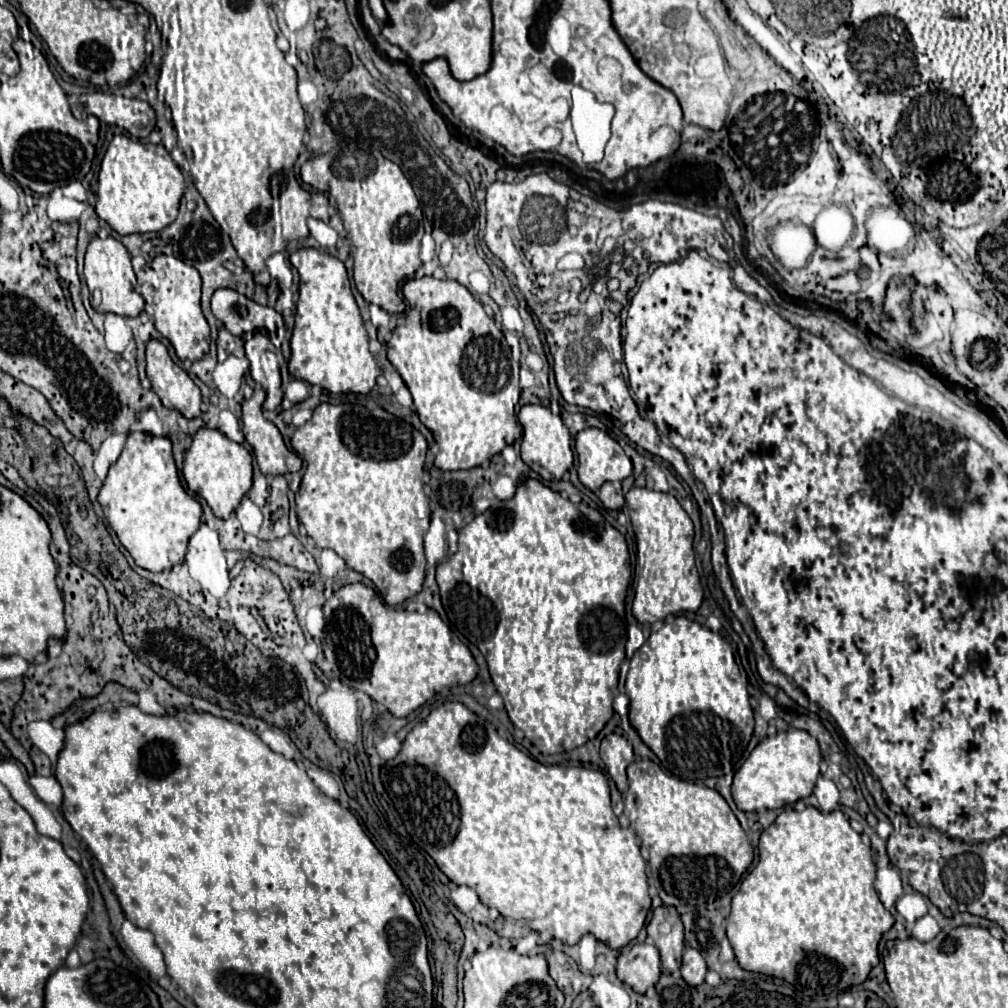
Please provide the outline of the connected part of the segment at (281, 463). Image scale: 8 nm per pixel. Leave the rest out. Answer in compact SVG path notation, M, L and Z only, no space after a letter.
M256 384L252 398L242 404L242 432L246 442L252 446L262 474L278 476L297 472L302 467L302 460L286 448L278 428L262 416L264 398L266 392Z

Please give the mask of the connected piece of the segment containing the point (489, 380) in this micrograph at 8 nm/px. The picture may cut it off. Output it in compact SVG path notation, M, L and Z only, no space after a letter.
M424 276L420 280L408 280L402 288L402 294L404 292L406 302L414 308L406 316L404 326L398 326L392 340L386 344L388 360L406 382L420 422L434 434L440 448L434 466L440 470L468 470L480 466L484 460L490 460L494 454L502 452L504 446L514 444L514 440L522 436L522 428L514 412L520 396L518 364L512 362L510 346L506 344L500 328L484 312L482 304L456 280Z

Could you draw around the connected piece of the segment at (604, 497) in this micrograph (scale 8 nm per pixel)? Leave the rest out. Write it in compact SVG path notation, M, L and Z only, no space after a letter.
M606 482L602 488L600 488L600 500L602 500L602 504L606 506L606 508L610 508L610 510L618 510L618 508L622 508L624 506L624 494L620 494L616 488L614 488L614 484L612 482Z

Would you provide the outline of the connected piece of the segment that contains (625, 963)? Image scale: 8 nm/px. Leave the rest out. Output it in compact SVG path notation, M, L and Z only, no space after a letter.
M634 944L628 954L618 956L618 978L634 992L644 994L660 978L660 954L650 944Z

